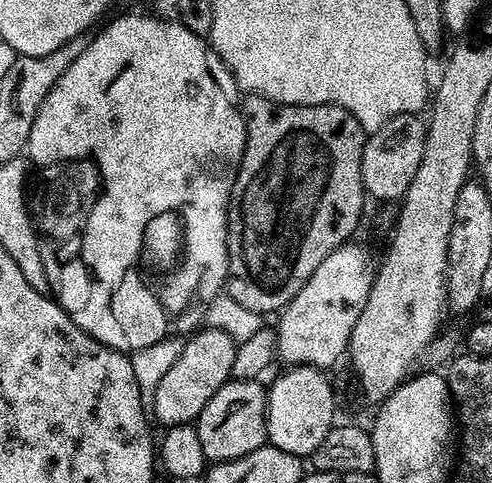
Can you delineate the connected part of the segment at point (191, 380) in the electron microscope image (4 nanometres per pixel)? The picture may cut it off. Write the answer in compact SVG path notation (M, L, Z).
M202 327L202 332L197 332L193 337L186 339L182 346L182 353L179 358L171 364L167 374L160 379L159 384L151 397L151 412L157 415L157 420L161 426L172 426L174 424L193 424L198 414L211 402L215 390L219 390L232 377L232 366L235 361L235 354L238 341L233 340L231 334L224 333L223 330Z

